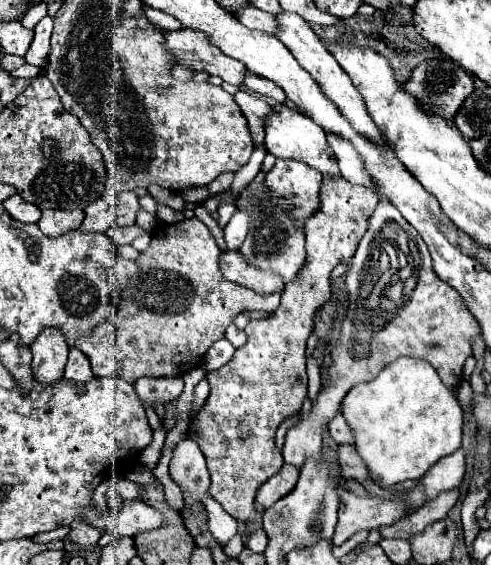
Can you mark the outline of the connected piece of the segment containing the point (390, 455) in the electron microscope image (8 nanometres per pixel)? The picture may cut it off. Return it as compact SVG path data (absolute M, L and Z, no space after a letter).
M402 356L390 362L372 382L356 384L344 398L342 416L354 430L354 448L380 480L380 486L420 480L430 466L462 446L464 410L452 388L448 390L432 364L424 360Z

